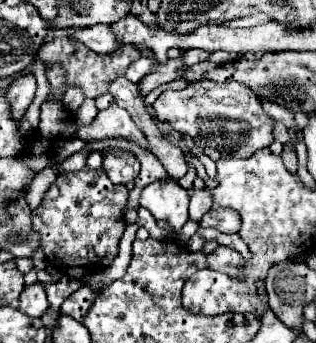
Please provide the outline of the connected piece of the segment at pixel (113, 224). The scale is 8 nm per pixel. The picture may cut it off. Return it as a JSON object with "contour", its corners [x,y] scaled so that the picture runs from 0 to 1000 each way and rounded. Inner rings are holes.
{"contour":[[[272,484],[247,501],[190,507],[133,577],[133,595],[101,618],[101,659],[127,682],[127,723],[146,758],[241,816],[348,776],[399,665],[386,624],[399,583],[399,542],[354,536],[323,490],[297,496]]]}

